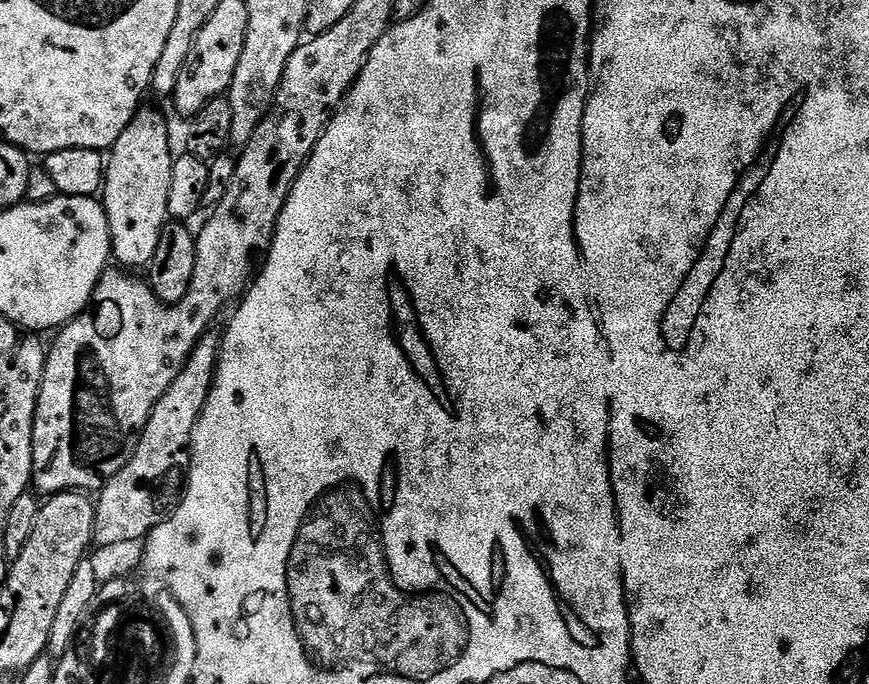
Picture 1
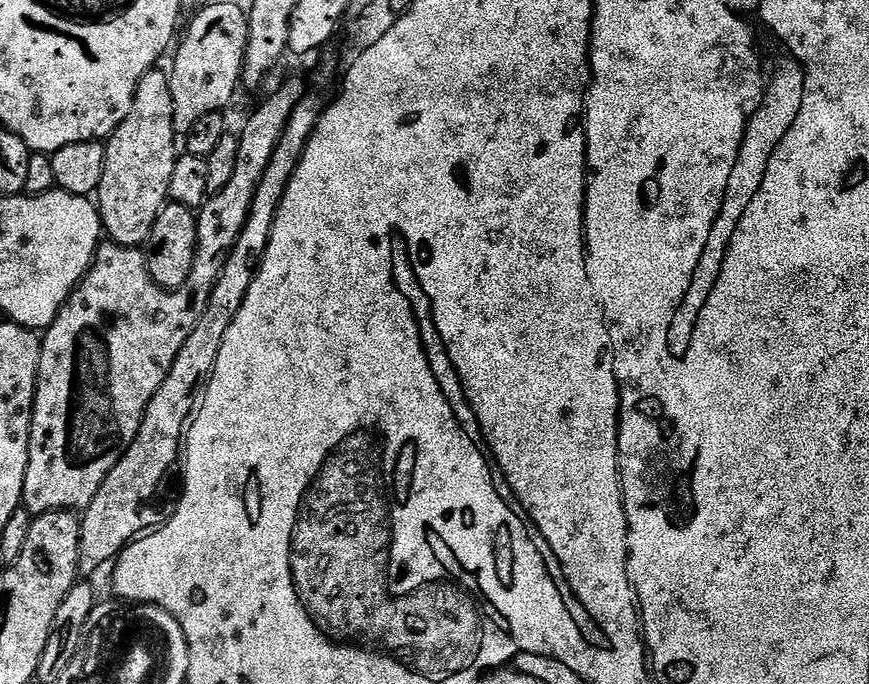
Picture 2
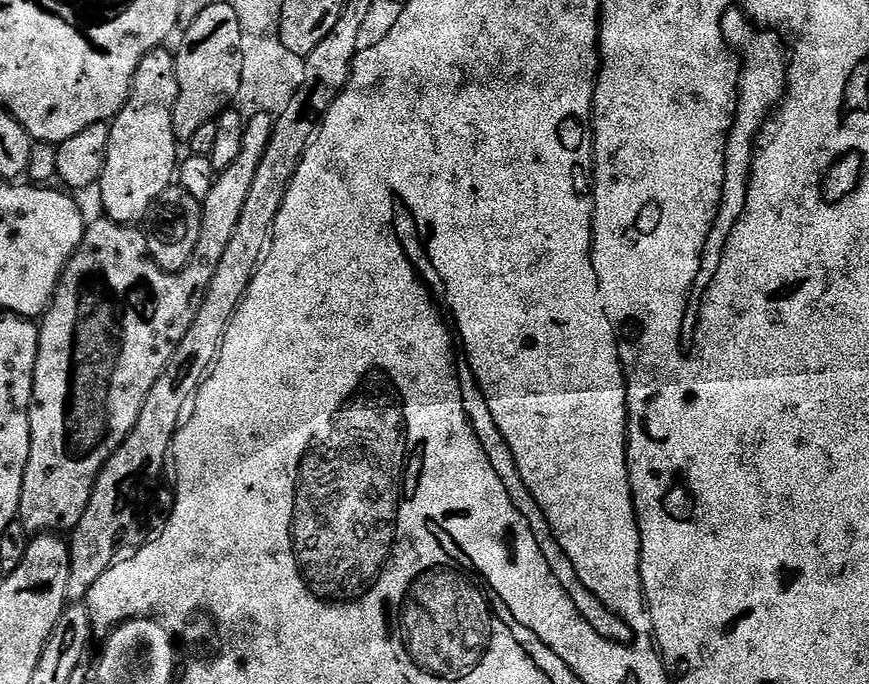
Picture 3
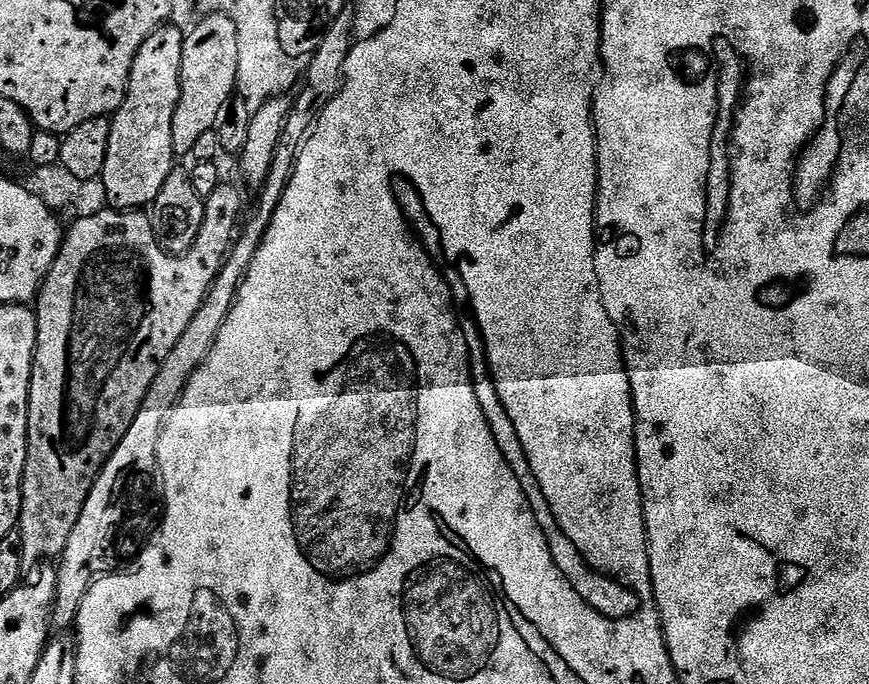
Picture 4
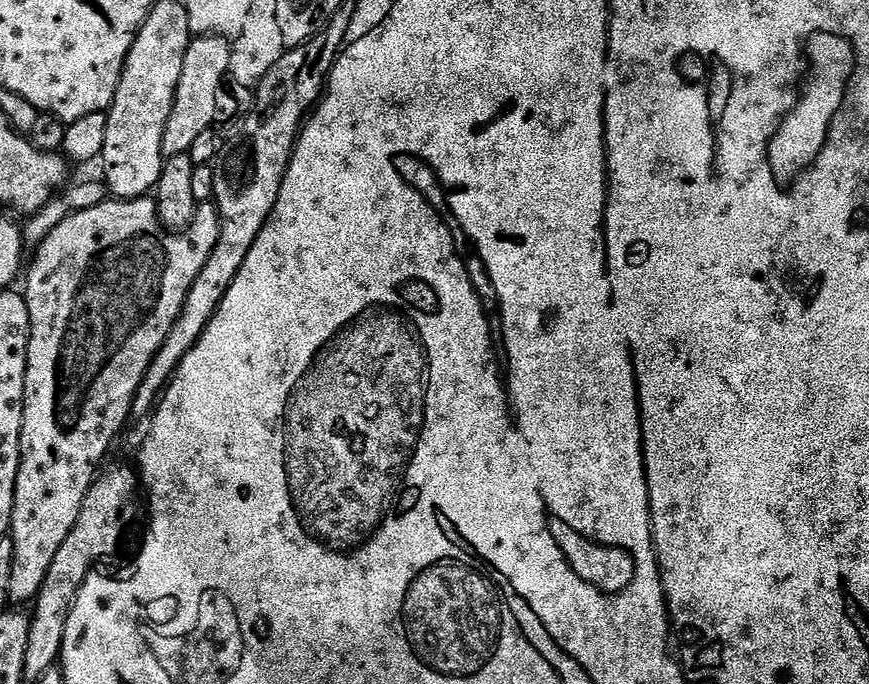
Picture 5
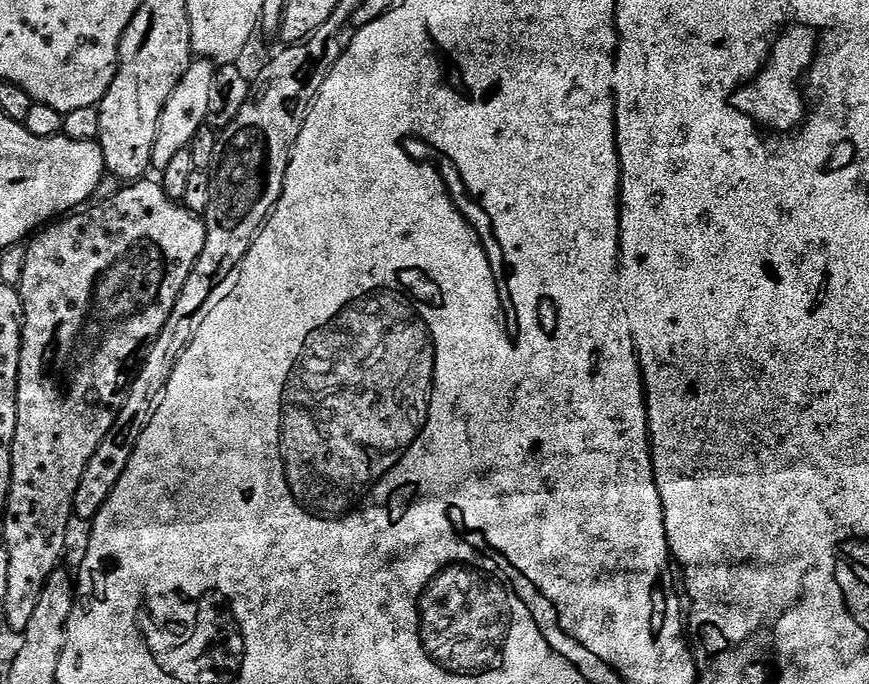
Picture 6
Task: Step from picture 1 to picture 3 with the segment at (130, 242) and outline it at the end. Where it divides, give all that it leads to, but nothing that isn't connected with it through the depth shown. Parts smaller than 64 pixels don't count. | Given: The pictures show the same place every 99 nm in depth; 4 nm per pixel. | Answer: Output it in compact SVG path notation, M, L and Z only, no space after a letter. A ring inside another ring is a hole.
M155 48L138 62L128 101L110 124L106 166L100 175L98 193L103 215L116 224L139 225L159 196L174 184L178 172L178 141L172 117L174 102L178 102L178 74L176 57L166 49Z

